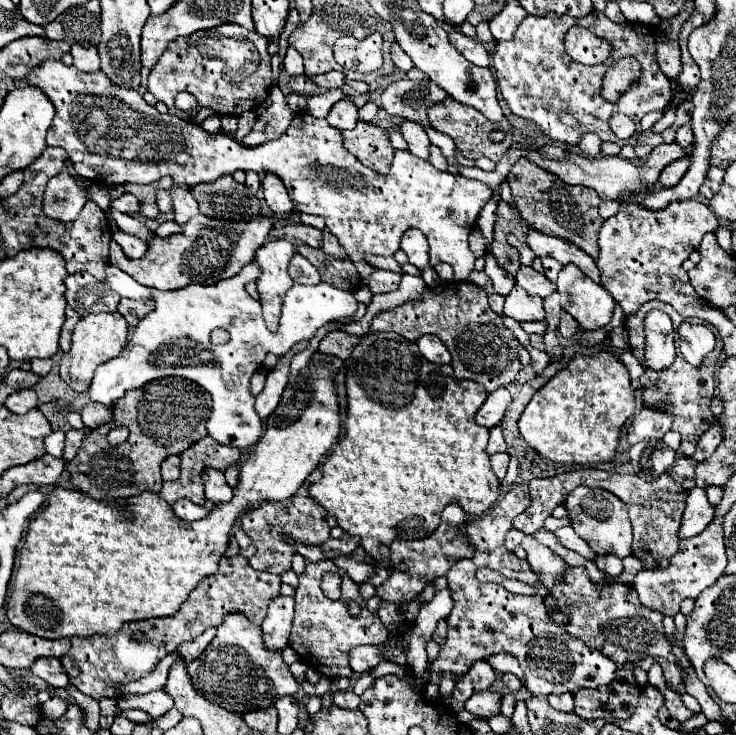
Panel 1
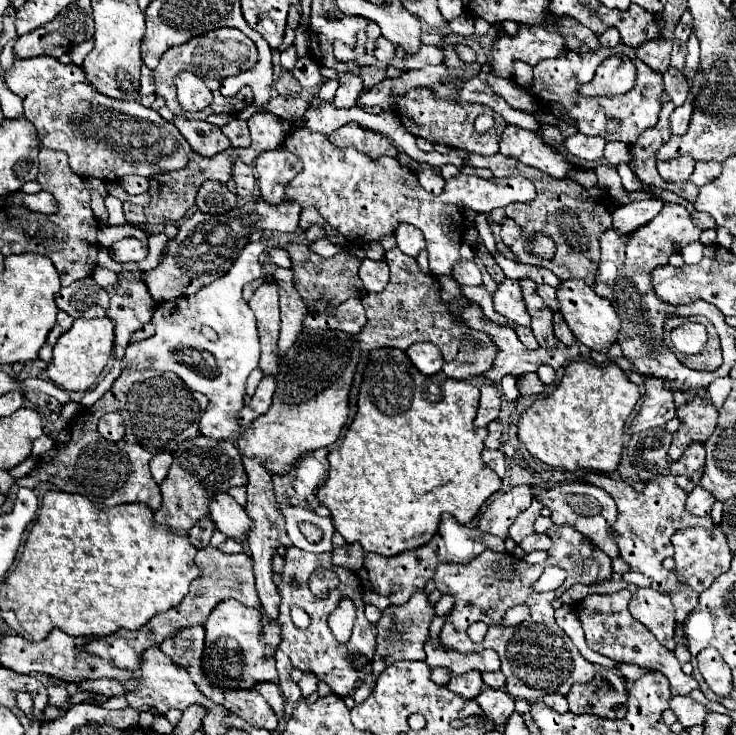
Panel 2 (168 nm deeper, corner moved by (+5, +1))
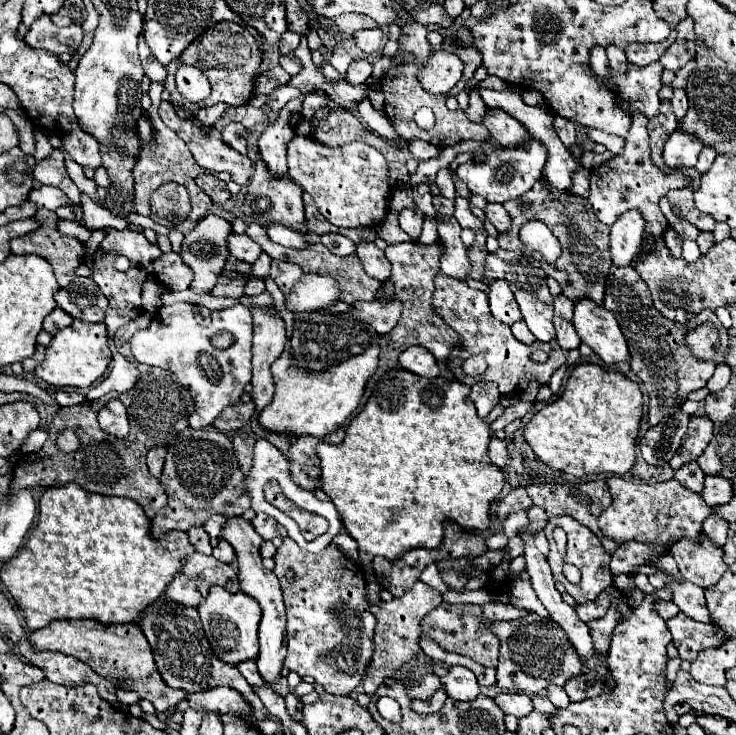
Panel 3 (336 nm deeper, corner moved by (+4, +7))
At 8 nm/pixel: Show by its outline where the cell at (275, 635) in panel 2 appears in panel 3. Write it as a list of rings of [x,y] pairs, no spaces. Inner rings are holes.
[[[241,516],[237,518],[229,518],[229,522],[223,528],[223,538],[235,548],[237,554],[237,564],[239,564],[239,584],[243,588],[245,594],[253,596],[261,610],[263,610],[263,618],[259,624],[259,656],[257,656],[257,668],[259,674],[263,676],[265,684],[275,684],[281,676],[281,668],[283,668],[283,660],[285,660],[285,606],[283,606],[283,596],[281,596],[281,586],[277,576],[271,570],[265,570],[261,566],[261,556],[259,556],[259,544],[263,542],[263,538],[255,532],[255,528],[251,526],[251,522],[243,520]]]

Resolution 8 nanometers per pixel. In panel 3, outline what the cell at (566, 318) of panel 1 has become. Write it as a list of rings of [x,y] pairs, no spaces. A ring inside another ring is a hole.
[[[553,318],[553,324],[555,324],[555,330],[557,330],[557,342],[563,350],[575,350],[579,348],[581,340],[573,328],[571,322],[563,320],[563,318]]]

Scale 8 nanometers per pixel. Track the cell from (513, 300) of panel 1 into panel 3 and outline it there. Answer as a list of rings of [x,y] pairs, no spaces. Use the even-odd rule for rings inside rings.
[[[495,280],[489,286],[489,306],[491,306],[491,314],[497,320],[501,320],[503,324],[511,326],[513,322],[521,320],[519,306],[517,306],[513,292],[505,280]]]

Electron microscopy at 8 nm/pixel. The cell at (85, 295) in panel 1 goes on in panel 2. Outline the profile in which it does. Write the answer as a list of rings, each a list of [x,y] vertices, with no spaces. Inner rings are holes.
[[[92,278],[72,282],[56,294],[56,306],[74,318],[102,318],[106,316],[110,296]]]

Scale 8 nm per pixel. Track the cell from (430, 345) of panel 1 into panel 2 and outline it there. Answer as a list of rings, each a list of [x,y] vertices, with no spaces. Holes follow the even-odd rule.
[[[418,342],[418,344],[414,344],[414,346],[410,346],[406,350],[406,354],[410,356],[410,360],[414,362],[414,366],[422,374],[436,374],[436,372],[442,370],[442,354],[430,342]]]

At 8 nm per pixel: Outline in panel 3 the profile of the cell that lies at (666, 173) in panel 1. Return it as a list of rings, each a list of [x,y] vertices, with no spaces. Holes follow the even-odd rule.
[[[681,128],[675,130],[675,134],[667,140],[663,158],[669,168],[689,168],[697,164],[697,156],[703,148],[701,140],[695,140],[695,136],[687,136]]]

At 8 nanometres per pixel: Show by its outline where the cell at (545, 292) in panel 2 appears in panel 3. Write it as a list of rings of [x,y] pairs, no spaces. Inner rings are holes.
[[[561,294],[561,296],[557,296],[557,298],[553,300],[553,306],[555,306],[555,316],[565,318],[565,320],[571,322],[571,316],[573,316],[573,302],[571,302],[569,298],[565,298],[565,296]]]

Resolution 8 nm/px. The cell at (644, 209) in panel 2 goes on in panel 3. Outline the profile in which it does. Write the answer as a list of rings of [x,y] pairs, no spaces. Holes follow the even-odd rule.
[[[637,210],[625,212],[611,228],[611,260],[615,266],[631,264],[633,256],[639,252],[641,246],[641,234],[645,228],[643,216],[639,216]]]

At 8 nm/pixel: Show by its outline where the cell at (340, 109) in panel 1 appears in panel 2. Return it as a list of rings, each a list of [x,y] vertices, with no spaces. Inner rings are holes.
[[[342,74],[340,76],[340,86],[334,96],[334,106],[336,108],[354,108],[356,100],[362,90],[362,80],[356,74]]]

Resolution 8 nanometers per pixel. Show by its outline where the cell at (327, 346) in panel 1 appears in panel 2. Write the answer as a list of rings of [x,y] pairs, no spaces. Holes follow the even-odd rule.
[[[398,248],[386,252],[386,264],[390,266],[390,282],[384,292],[364,294],[362,298],[368,322],[354,336],[360,350],[368,352],[382,346],[406,350],[416,342],[432,342],[444,356],[446,364],[442,366],[442,372],[448,378],[468,380],[484,376],[494,362],[494,354],[498,354],[498,346],[494,346],[494,340],[488,334],[470,330],[470,326],[462,322],[462,302],[444,302],[438,278],[432,274],[422,274],[416,260]]]

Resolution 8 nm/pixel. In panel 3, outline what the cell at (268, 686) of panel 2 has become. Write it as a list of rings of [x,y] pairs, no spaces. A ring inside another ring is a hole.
[[[245,660],[243,664],[237,664],[237,670],[243,674],[243,678],[251,684],[251,686],[261,686],[263,680],[257,672],[257,664],[253,660]]]

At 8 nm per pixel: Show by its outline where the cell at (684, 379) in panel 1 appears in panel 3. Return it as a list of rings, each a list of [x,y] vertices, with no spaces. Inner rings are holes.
[[[691,416],[689,420],[689,430],[685,436],[685,442],[681,444],[679,452],[675,452],[675,456],[671,458],[669,466],[673,470],[681,468],[687,462],[695,462],[699,454],[705,452],[705,448],[709,446],[709,440],[713,436],[713,426],[711,420],[707,416]]]

